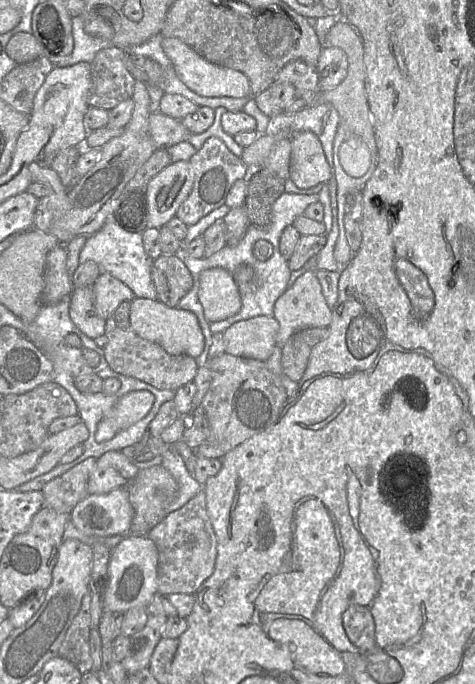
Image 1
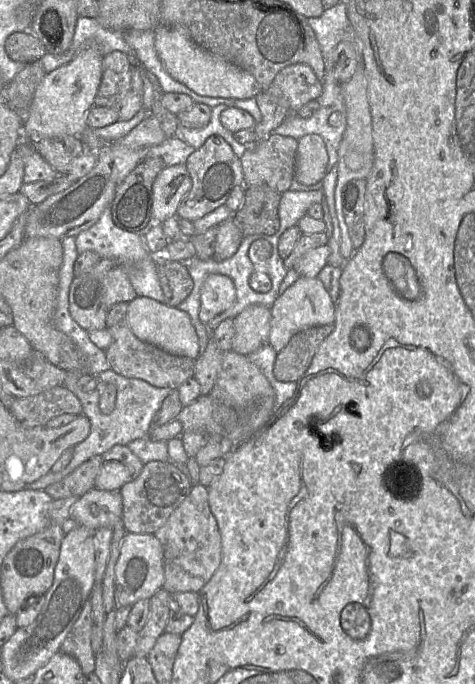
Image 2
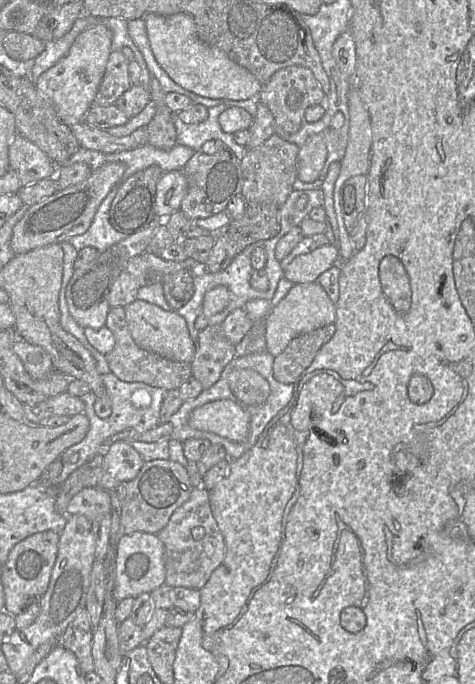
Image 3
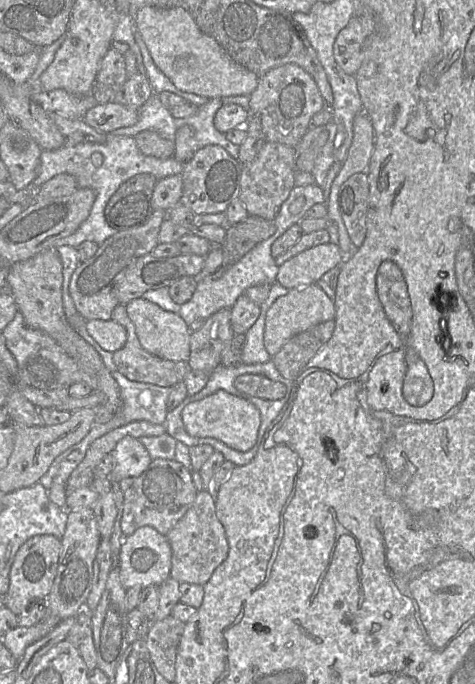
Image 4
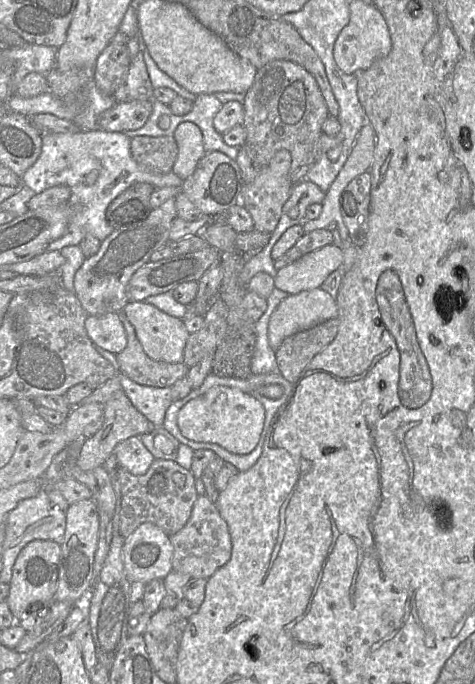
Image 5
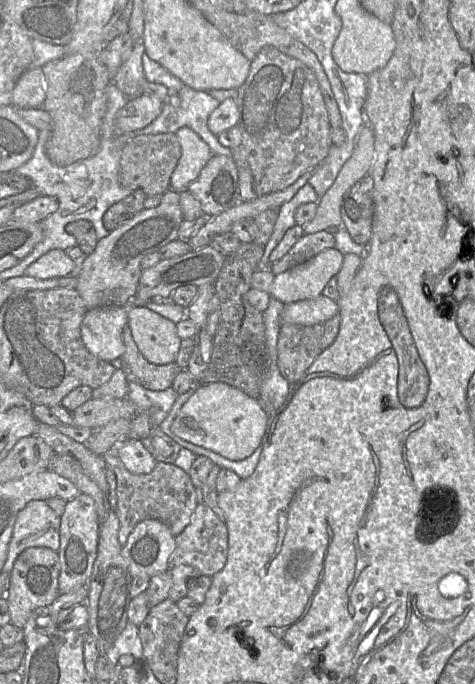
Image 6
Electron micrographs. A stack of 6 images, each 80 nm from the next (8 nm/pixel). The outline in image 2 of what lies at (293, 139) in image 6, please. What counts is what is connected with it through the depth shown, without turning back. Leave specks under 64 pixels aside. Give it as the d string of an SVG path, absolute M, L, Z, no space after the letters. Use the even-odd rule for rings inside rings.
M296 63L281 69L276 74L271 86L264 91L273 95L283 95L289 103L290 114L297 114L305 104L320 97L323 87L321 81L316 77L309 65Z

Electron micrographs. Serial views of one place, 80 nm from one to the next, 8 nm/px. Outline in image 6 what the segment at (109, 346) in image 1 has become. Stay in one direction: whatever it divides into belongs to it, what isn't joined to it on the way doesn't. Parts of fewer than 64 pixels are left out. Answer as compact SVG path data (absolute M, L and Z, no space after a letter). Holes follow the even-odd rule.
M126 325L122 333L125 351L122 354L121 369L127 381L137 383L152 391L162 391L172 386L181 368L175 363L156 365L147 361L139 351L130 328Z

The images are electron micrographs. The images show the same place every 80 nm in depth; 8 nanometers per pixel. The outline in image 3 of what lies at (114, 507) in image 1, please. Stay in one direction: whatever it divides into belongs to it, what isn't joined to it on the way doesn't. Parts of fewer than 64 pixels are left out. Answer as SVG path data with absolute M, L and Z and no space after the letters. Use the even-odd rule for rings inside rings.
M84 487L69 502L66 515L84 515L93 521L111 513L112 493L99 487Z

